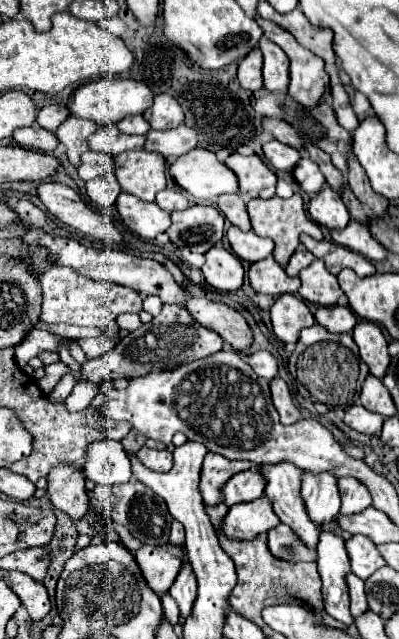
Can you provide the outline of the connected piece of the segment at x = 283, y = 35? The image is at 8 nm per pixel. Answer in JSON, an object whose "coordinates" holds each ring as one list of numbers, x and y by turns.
{"coordinates":[[255,18,263,28,263,34,283,48,283,52,291,60,291,84,289,94,303,106,317,106,329,88,329,76,323,70,323,60,315,56,311,50,303,48,287,30,277,26,275,22]]}

